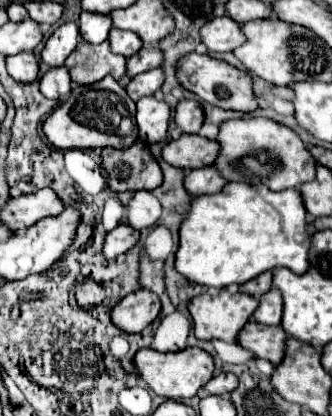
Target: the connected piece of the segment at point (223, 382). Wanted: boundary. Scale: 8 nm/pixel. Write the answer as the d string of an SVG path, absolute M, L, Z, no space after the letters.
M220 372L218 376L212 376L208 382L206 382L206 390L208 394L218 394L218 396L228 396L234 388L238 386L238 378L234 374L226 374L226 372Z

